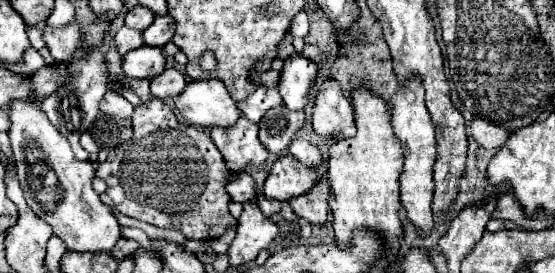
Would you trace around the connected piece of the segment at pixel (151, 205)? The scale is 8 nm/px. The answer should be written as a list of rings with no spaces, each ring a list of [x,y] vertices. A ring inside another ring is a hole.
[[[154,98],[148,104],[134,108],[132,130],[134,134],[128,144],[124,142],[118,148],[110,150],[106,162],[102,162],[96,170],[96,176],[106,182],[106,194],[120,214],[158,228],[176,228],[188,240],[214,240],[220,238],[230,226],[236,226],[236,220],[228,212],[230,196],[224,190],[230,170],[224,164],[212,138],[202,128],[180,122],[168,104]]]

